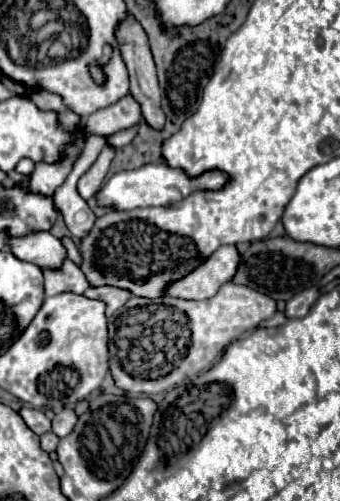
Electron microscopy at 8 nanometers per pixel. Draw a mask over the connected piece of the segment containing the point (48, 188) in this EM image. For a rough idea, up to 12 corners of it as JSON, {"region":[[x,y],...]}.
{"region":[[83,137],[67,147],[63,161],[37,163],[31,179],[19,183],[35,193],[53,195],[81,155]]}

